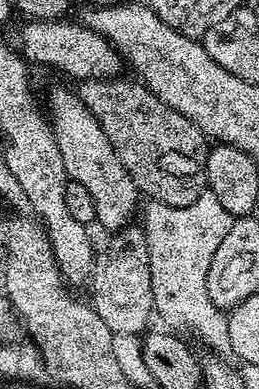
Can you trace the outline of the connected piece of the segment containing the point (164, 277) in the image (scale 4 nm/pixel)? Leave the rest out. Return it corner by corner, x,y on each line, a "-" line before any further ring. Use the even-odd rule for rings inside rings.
208,191
186,207
147,202
143,215
155,312
172,324
169,326
194,333
217,356
231,358
234,353
229,342
228,315
216,307
208,294
208,268
221,240
228,235
233,217

